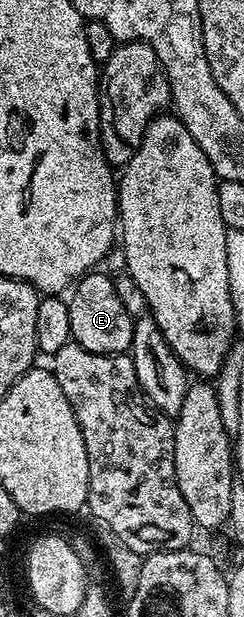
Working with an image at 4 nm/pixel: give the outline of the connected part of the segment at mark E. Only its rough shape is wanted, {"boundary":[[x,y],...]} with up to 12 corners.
{"boundary":[[99,270],[74,285],[74,343],[93,354],[130,353],[135,320]]}

